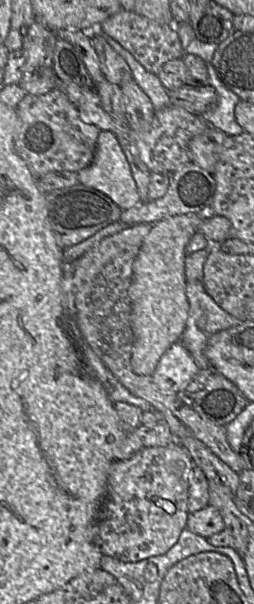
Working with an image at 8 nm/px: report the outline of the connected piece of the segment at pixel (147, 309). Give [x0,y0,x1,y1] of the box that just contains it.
[128,214,211,375]

